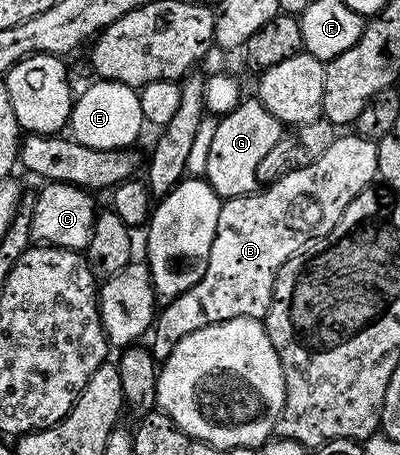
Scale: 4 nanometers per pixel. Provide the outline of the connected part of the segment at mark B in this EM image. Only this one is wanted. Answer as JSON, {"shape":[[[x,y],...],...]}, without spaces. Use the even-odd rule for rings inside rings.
{"shape":[[[339,134],[321,158],[301,166],[303,168],[284,173],[267,188],[265,185],[247,196],[223,199],[220,218],[216,218],[216,238],[212,238],[212,250],[208,250],[208,262],[200,282],[184,290],[175,300],[165,301],[160,318],[152,325],[155,361],[166,360],[176,346],[178,336],[170,329],[174,316],[202,316],[205,312],[254,316],[253,306],[242,304],[242,284],[238,280],[258,280],[260,287],[273,289],[280,266],[311,242],[326,236],[332,226],[340,222],[344,210],[348,210],[348,202],[375,183],[378,146],[375,141],[357,134]]]}

